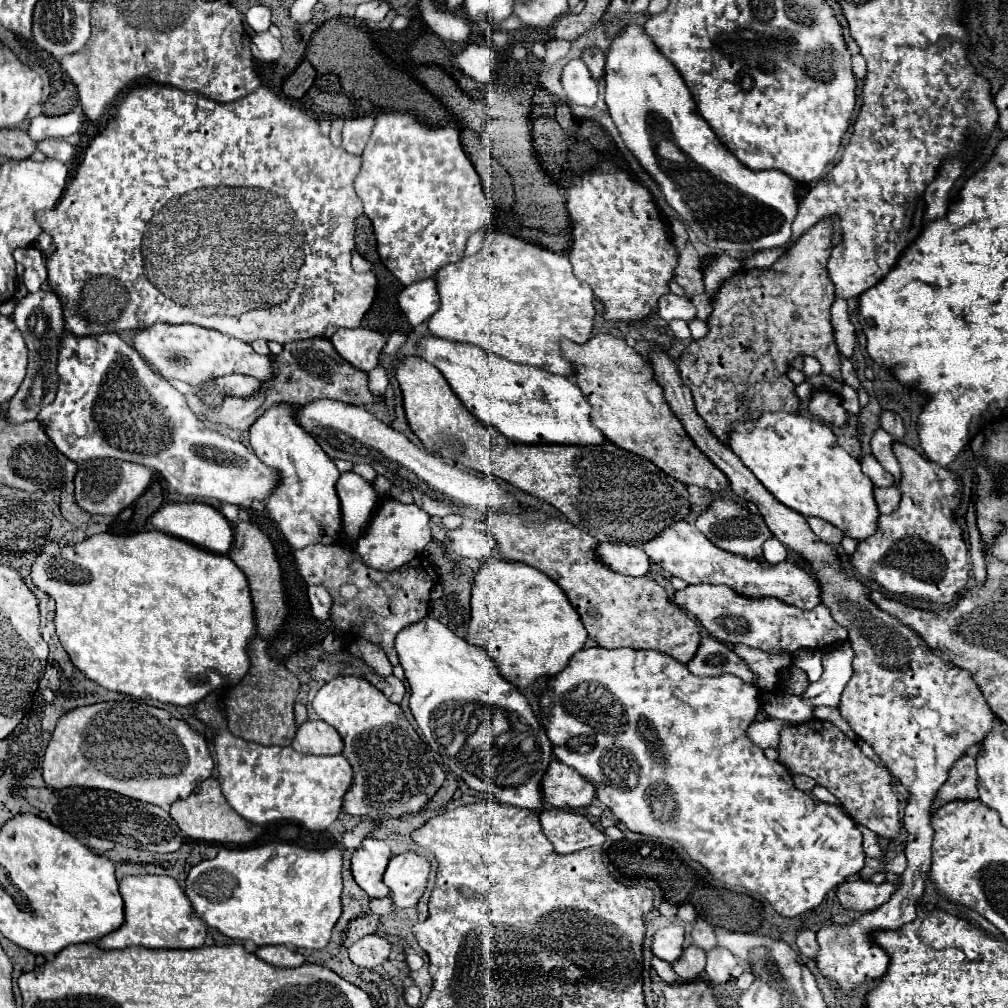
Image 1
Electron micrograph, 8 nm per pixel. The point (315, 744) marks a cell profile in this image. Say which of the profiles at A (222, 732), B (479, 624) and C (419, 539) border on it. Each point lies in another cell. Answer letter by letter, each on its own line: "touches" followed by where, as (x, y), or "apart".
A: touches (313, 754)
B: apart
C: apart

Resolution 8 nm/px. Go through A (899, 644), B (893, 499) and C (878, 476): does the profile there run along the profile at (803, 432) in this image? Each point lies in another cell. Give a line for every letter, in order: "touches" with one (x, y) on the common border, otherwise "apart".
A: touches (763, 484)
B: touches (875, 502)
C: touches (867, 476)

